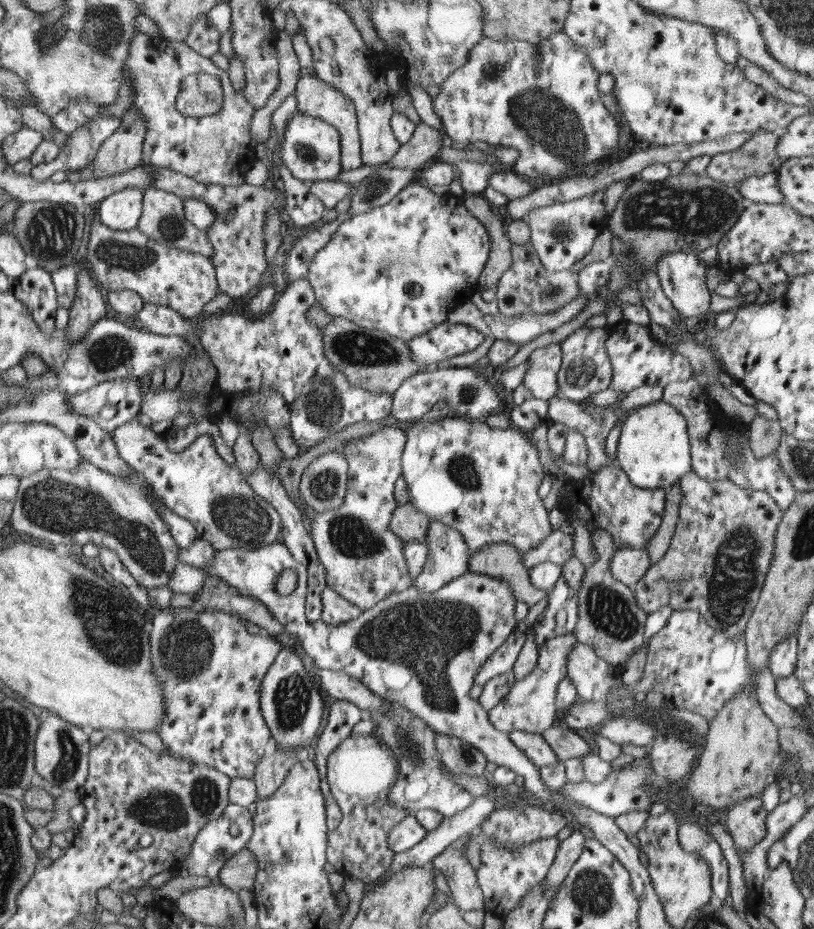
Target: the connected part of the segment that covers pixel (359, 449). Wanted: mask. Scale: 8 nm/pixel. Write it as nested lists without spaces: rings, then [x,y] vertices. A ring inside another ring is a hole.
[[[398,425],[384,426],[368,434],[366,438],[352,438],[342,447],[343,455],[349,461],[350,477],[345,503],[337,510],[314,513],[312,518],[312,540],[318,558],[326,570],[326,586],[363,611],[386,599],[390,593],[404,591],[414,584],[414,578],[406,564],[405,542],[391,530],[392,515],[398,506],[394,492],[397,479],[402,478],[401,458],[407,439],[404,430]]]

